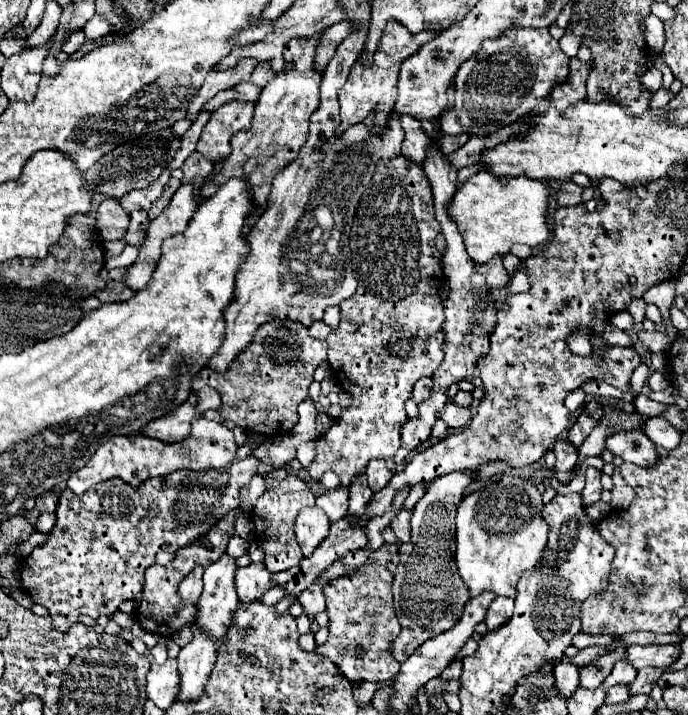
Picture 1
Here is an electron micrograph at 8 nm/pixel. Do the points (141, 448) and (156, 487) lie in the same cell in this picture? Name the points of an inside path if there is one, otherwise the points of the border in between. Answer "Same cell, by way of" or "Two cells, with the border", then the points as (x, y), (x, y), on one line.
Two cells, with the border (97, 485), (110, 479), (123, 479), (131, 484), (133, 488), (138, 488), (146, 483), (148, 479), (166, 476), (179, 470), (208, 470)

